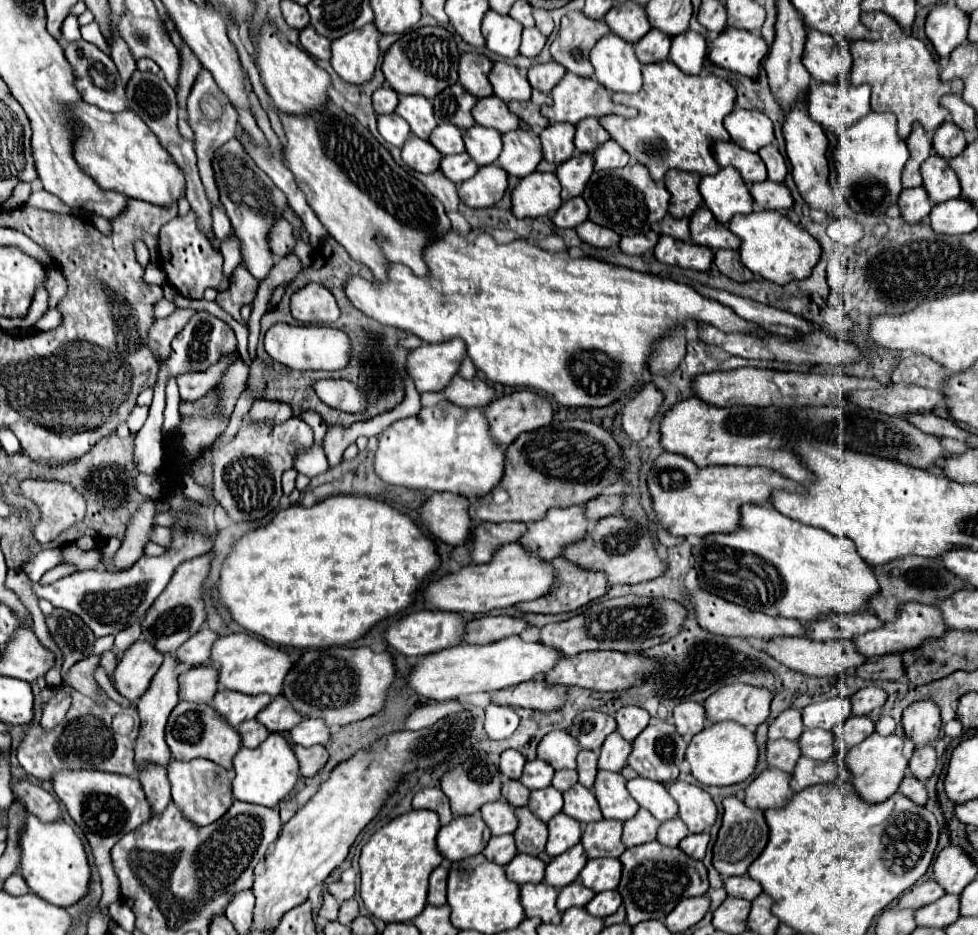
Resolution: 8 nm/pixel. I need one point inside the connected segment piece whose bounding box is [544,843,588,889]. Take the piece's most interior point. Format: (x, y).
(562, 870)

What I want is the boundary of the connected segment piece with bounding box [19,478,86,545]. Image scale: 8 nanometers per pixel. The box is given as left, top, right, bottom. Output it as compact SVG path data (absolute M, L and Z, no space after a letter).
M28 478L20 484L20 492L28 495L42 513L40 523L34 527L34 537L38 539L38 543L50 543L54 541L62 531L70 529L72 525L80 523L86 515L86 501L80 493L76 493L76 489L70 483L60 483L60 481L45 481L40 479Z

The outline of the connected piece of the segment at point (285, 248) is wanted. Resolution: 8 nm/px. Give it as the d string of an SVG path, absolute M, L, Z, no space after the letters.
M280 219L276 223L276 227L272 227L272 231L270 231L270 247L272 247L274 255L278 255L278 257L286 257L288 253L294 251L294 247L296 247L294 227L286 219Z

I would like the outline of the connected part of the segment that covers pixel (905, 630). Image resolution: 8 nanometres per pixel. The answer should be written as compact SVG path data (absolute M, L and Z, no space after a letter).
M906 603L906 605L900 605L898 619L894 623L884 623L880 629L860 635L860 639L854 639L854 643L862 655L872 659L872 657L882 657L890 653L904 653L904 651L918 649L922 643L930 639L940 639L946 631L948 631L948 625L944 623L942 611L938 611L934 605Z

